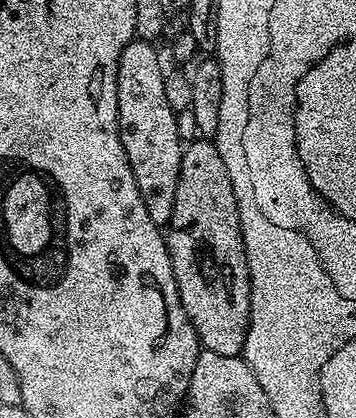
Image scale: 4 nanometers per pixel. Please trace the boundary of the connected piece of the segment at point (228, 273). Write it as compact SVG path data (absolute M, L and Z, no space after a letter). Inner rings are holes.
M195 138L183 149L181 174L177 178L177 198L173 198L173 218L165 226L165 239L181 306L185 306L185 314L199 336L200 345L213 354L240 355L245 346L251 313L249 266L233 182L229 182L229 170L225 170L225 162L221 162L221 154L210 139Z

